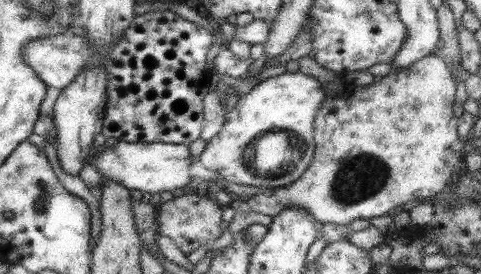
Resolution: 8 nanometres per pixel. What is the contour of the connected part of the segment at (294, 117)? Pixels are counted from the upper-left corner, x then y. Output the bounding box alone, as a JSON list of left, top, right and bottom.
[196,71,326,190]

